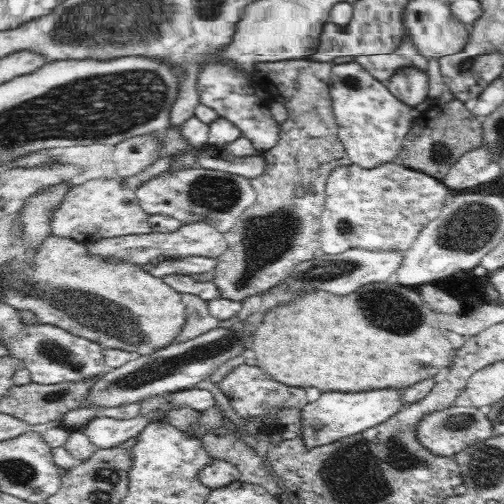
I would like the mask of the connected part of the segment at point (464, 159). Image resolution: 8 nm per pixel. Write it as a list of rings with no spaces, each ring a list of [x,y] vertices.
[[[486,145],[466,151],[448,170],[441,180],[455,192],[473,192],[478,186],[492,182],[501,176],[500,165],[492,159],[492,153]]]

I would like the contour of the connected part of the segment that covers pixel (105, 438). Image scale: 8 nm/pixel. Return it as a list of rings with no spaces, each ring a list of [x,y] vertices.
[[[98,415],[81,430],[96,449],[114,448],[129,438],[138,436],[148,423],[148,417],[144,415],[124,420]]]

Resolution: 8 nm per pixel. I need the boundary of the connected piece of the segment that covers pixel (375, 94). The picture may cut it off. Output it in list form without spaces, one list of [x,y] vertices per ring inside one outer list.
[[[357,62],[332,66],[329,92],[336,126],[334,131],[351,164],[370,168],[392,163],[414,128],[420,112],[398,100],[387,89],[385,82],[375,79]]]

